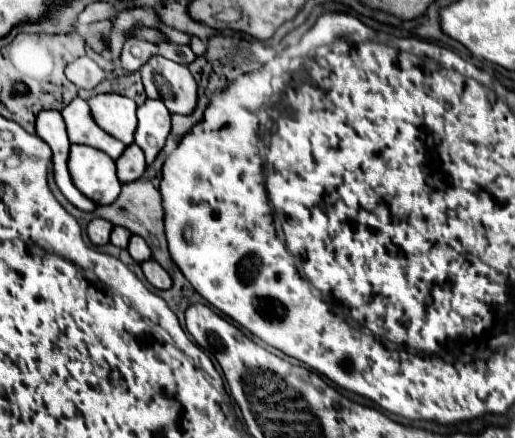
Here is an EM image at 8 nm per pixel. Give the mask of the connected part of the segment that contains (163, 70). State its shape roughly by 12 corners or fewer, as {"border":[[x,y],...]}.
{"border":[[153,56],[141,66],[147,98],[193,114],[197,82],[187,66]]}

